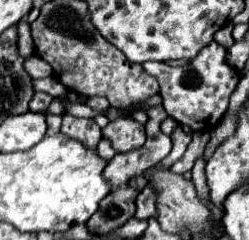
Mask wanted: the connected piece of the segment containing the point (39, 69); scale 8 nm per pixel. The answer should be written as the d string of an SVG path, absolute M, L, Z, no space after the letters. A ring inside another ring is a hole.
M29 57L29 59L25 59L25 71L27 71L33 79L41 79L41 77L53 75L51 65L45 63L41 57Z

